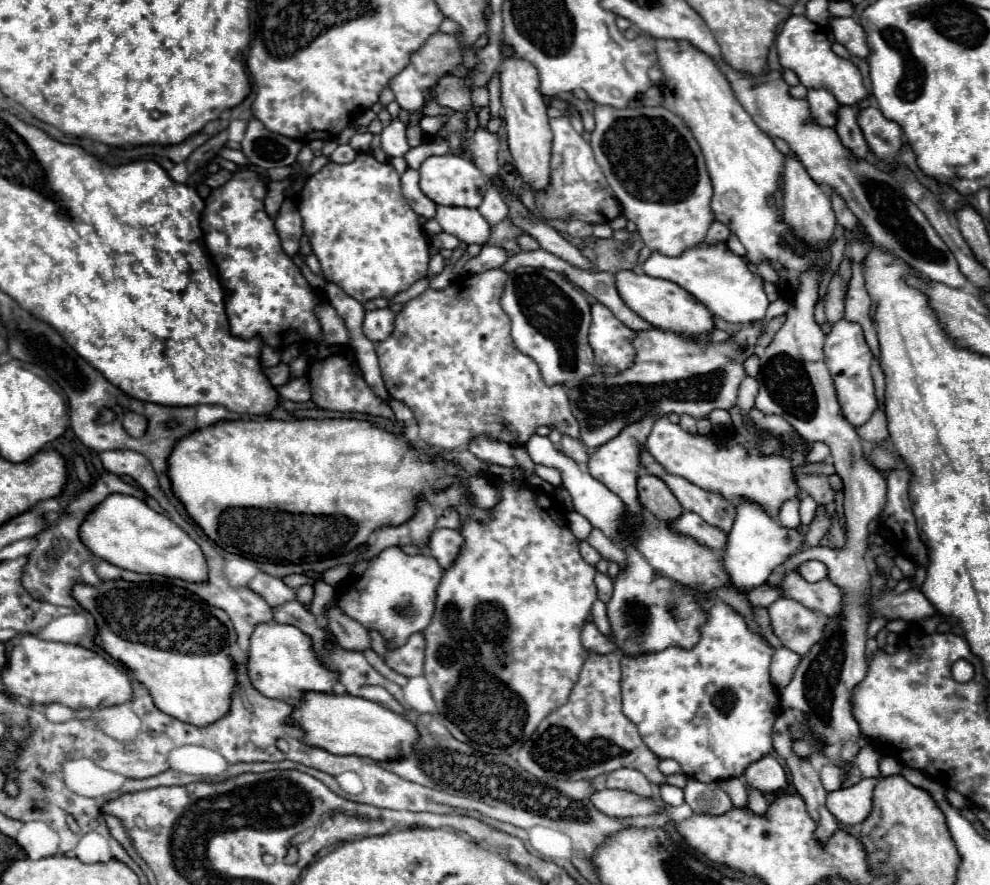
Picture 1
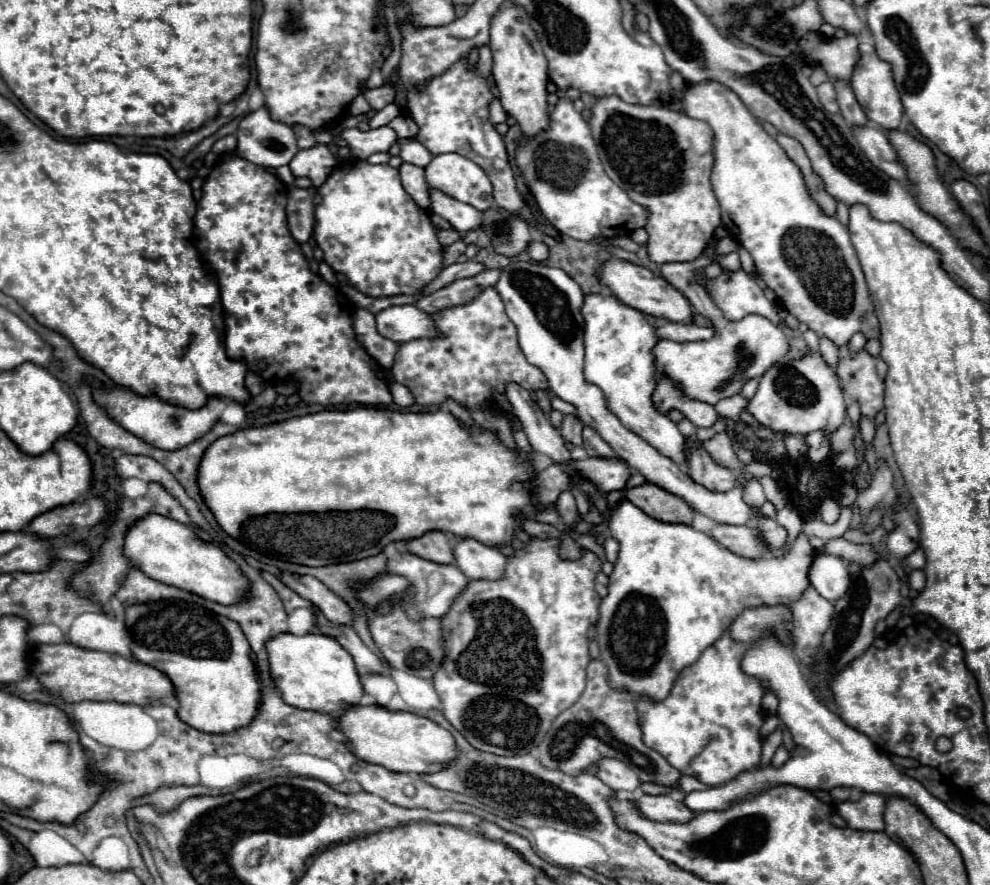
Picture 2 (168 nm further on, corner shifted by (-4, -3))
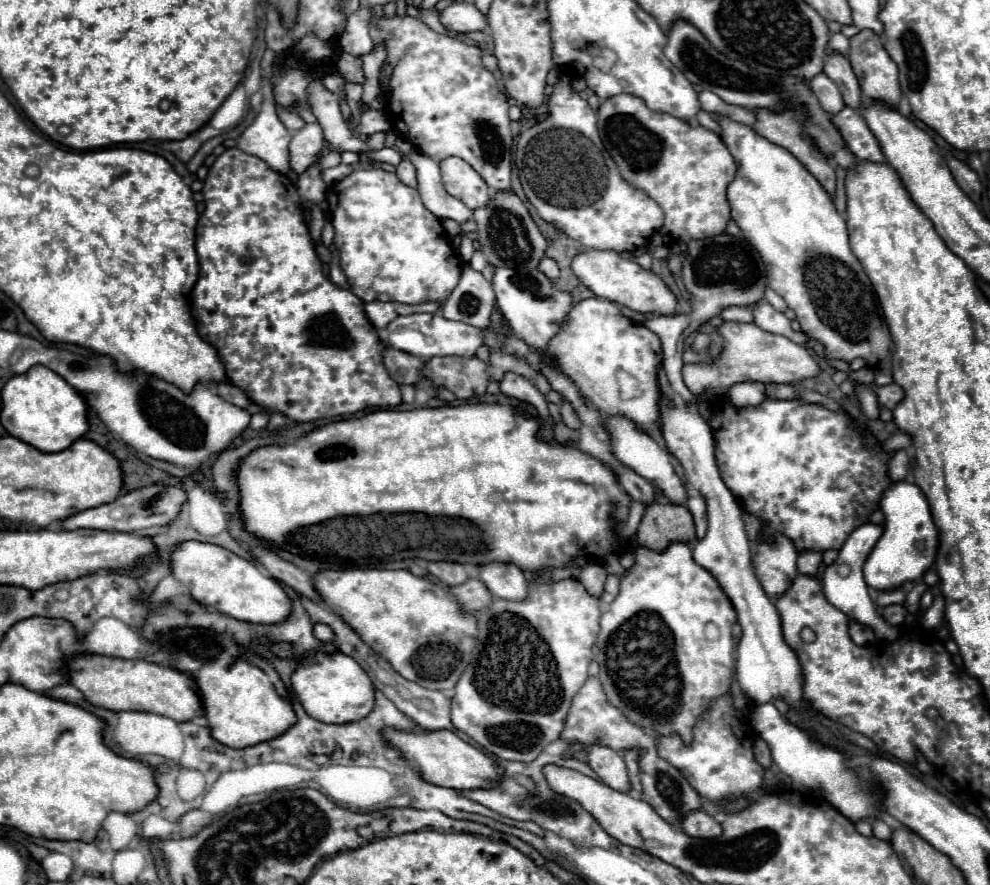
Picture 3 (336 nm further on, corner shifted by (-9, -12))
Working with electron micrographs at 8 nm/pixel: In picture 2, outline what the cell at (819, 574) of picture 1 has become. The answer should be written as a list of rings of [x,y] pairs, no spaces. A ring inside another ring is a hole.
[[[819,554],[815,556],[811,564],[811,586],[819,590],[823,598],[829,602],[835,602],[847,592],[847,582],[849,582],[849,572],[847,572],[847,562],[835,556]]]

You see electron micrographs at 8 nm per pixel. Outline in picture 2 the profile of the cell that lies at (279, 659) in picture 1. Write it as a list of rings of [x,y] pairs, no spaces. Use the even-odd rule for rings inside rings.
[[[285,632],[269,638],[265,648],[269,654],[271,678],[279,688],[285,704],[323,714],[339,714],[349,706],[359,704],[363,696],[359,674],[351,654],[343,650],[335,638],[323,634],[295,636]]]

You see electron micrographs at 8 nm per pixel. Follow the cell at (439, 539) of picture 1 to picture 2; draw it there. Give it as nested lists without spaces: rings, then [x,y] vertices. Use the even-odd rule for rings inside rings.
[[[455,538],[453,556],[457,568],[471,578],[499,578],[505,568],[505,556],[473,538]]]

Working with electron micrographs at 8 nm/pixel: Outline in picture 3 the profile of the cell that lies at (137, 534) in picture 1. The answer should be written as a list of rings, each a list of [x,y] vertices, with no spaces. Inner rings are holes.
[[[186,541],[172,553],[172,573],[190,587],[190,593],[198,603],[208,607],[214,605],[218,613],[234,617],[238,621],[274,625],[286,621],[292,613],[292,599],[276,579],[266,575],[264,569],[260,569],[252,561],[234,555],[224,547]]]

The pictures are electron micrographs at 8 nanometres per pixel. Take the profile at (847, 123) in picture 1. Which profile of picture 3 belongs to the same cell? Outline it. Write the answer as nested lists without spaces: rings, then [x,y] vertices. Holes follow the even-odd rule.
[[[830,51],[828,57],[826,57],[826,63],[824,63],[824,73],[840,87],[840,93],[842,93],[844,103],[848,107],[860,109],[864,105],[858,79],[856,79],[856,75],[852,71],[852,65],[846,59],[846,55]]]

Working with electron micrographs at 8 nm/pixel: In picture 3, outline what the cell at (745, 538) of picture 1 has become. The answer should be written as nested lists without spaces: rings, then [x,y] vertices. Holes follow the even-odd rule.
[[[910,481],[894,483],[884,493],[880,509],[884,513],[886,525],[880,541],[872,549],[870,557],[866,559],[864,579],[870,587],[878,591],[890,591],[894,587],[900,587],[906,581],[920,579],[934,565],[940,533],[932,521],[928,501],[916,483]]]

